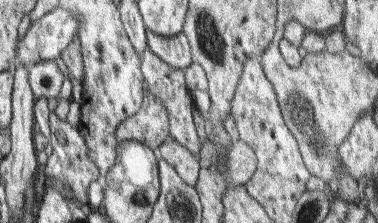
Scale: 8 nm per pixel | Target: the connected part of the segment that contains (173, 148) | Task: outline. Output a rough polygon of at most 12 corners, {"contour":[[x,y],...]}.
{"contour":[[174,140],[157,152],[185,184],[196,187],[198,156]]}

